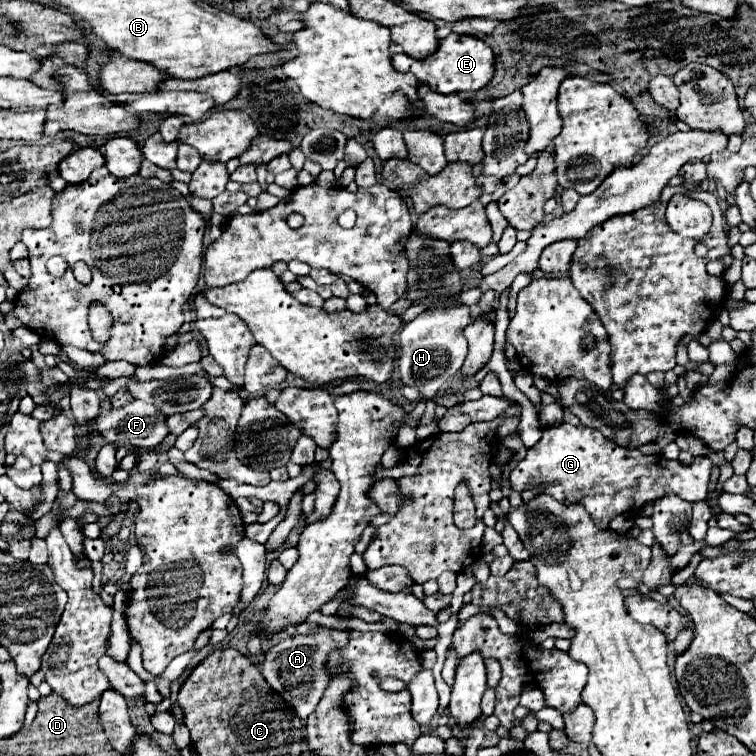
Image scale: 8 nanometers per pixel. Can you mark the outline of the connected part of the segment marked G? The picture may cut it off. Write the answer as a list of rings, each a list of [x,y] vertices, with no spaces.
[[[562,423],[558,427],[544,429],[542,439],[528,449],[526,457],[512,469],[510,481],[516,491],[524,491],[526,481],[534,479],[534,485],[546,485],[548,495],[568,503],[580,501],[598,525],[608,523],[624,513],[640,509],[648,501],[656,501],[666,493],[674,493],[684,501],[704,501],[708,497],[712,463],[708,457],[696,457],[692,465],[670,461],[656,455],[642,455],[638,449],[620,447],[596,429]]]

